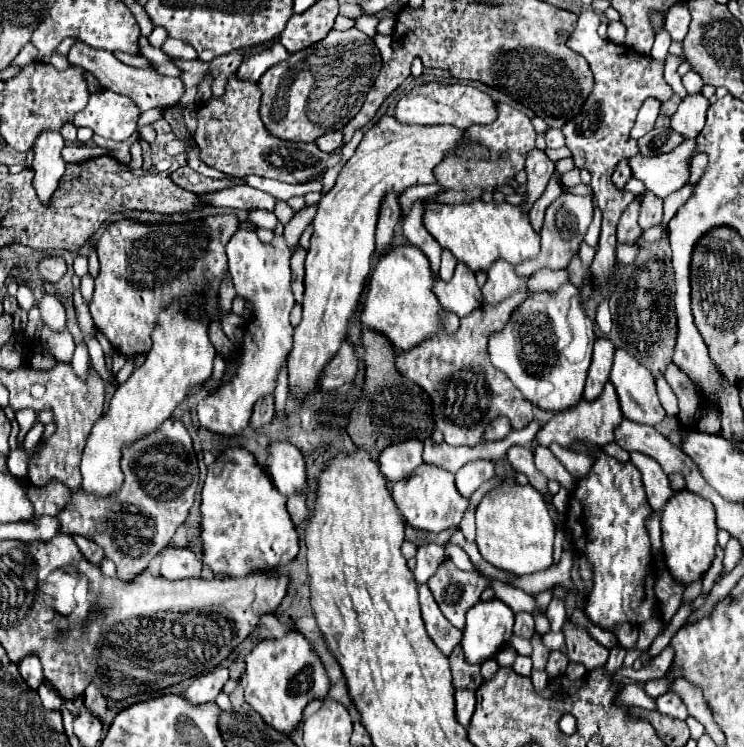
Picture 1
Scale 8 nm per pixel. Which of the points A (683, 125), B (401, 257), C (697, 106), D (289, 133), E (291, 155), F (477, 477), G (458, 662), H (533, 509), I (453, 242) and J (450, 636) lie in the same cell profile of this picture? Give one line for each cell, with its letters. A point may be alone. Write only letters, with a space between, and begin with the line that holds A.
A C
B
D
E
F
G
H
I
J

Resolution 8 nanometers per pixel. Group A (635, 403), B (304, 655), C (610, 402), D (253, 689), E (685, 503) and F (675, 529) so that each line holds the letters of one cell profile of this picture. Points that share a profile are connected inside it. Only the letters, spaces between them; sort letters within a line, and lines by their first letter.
A
B D
C
E F

